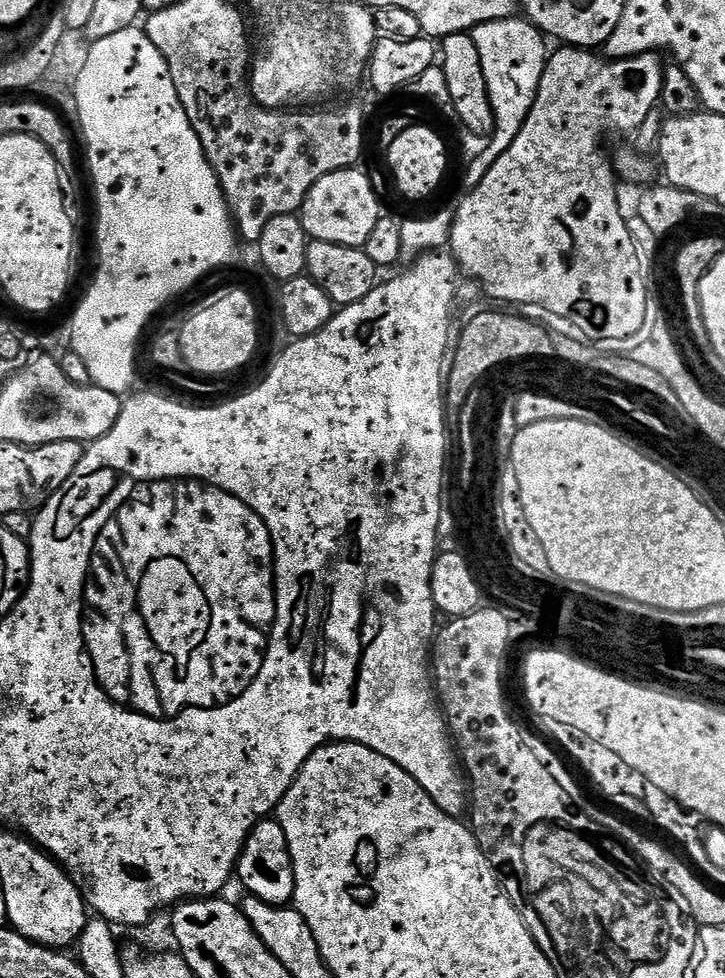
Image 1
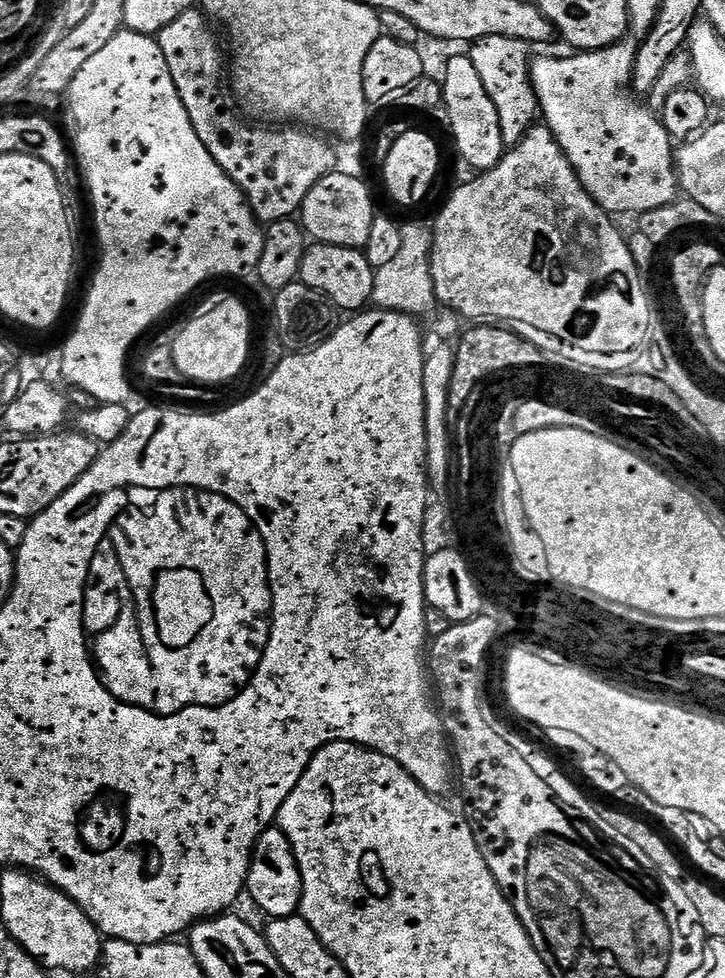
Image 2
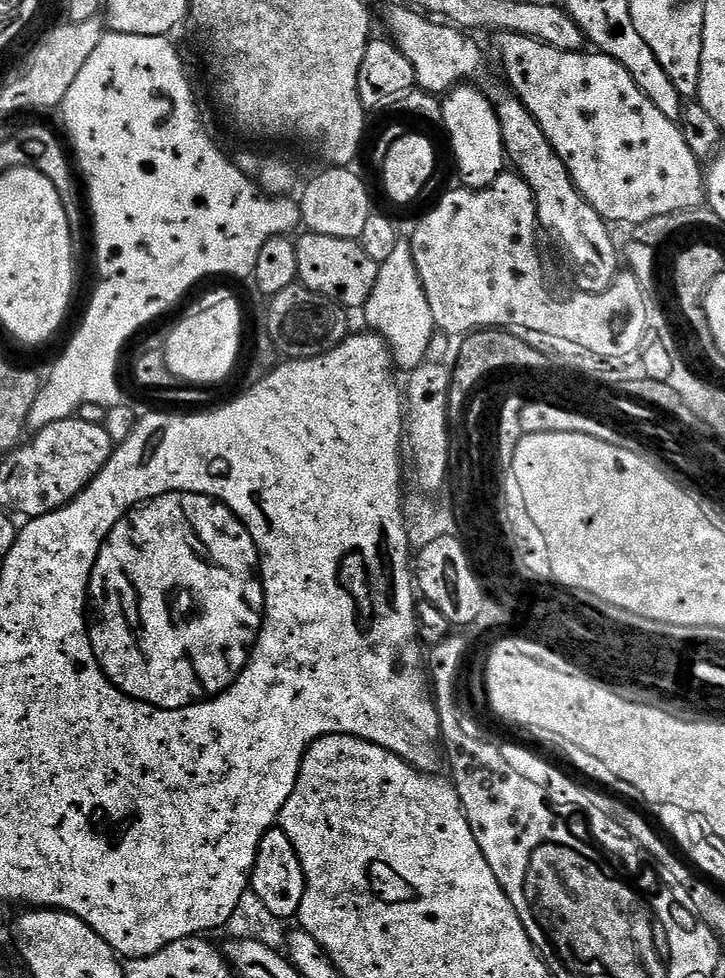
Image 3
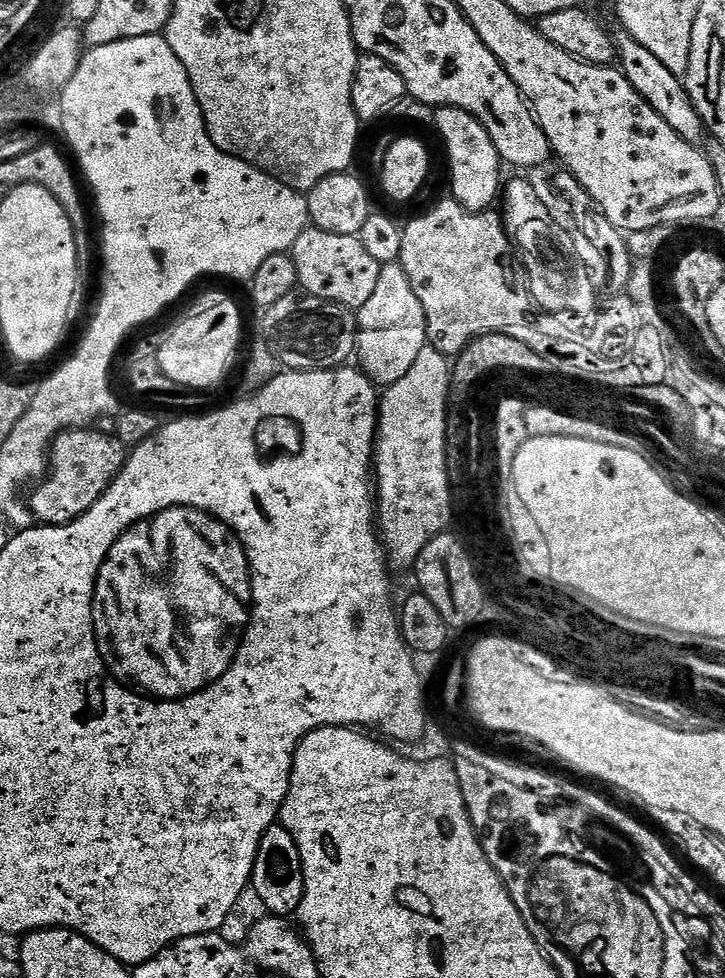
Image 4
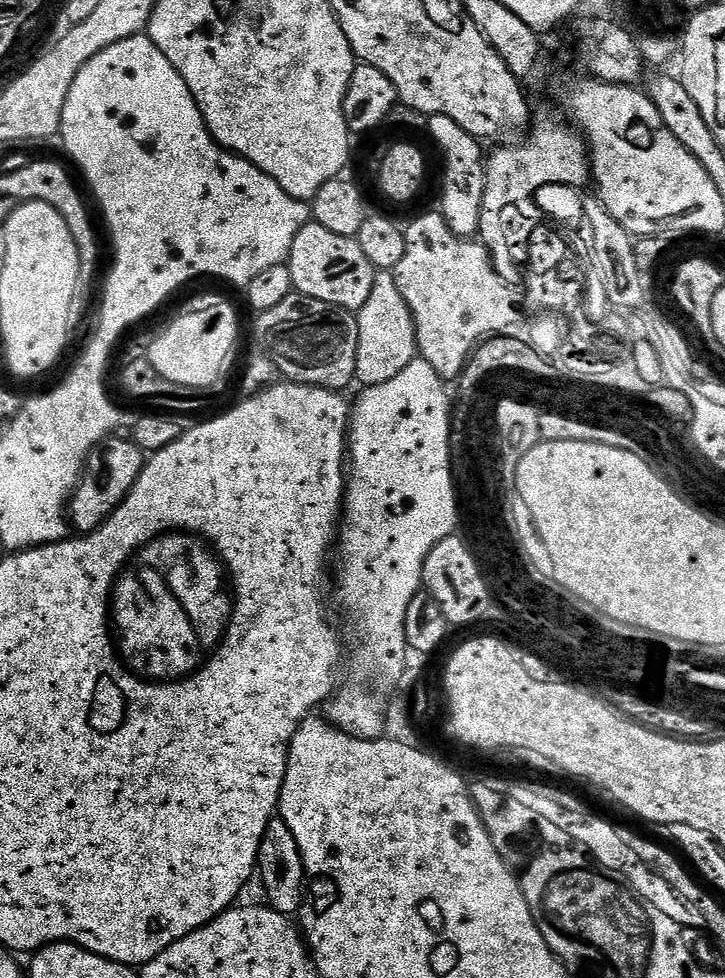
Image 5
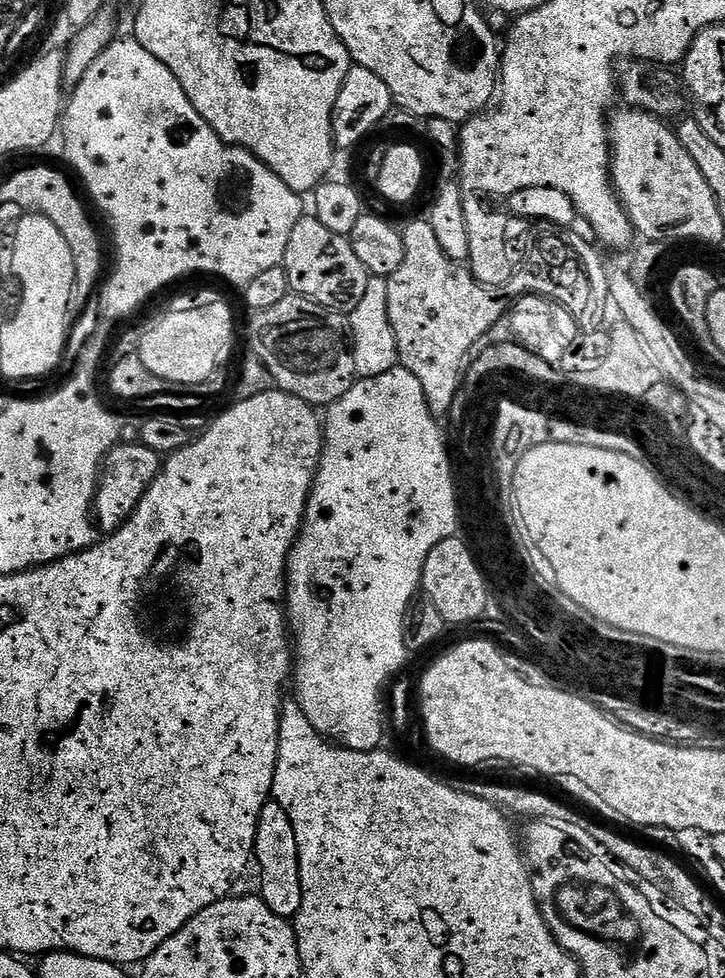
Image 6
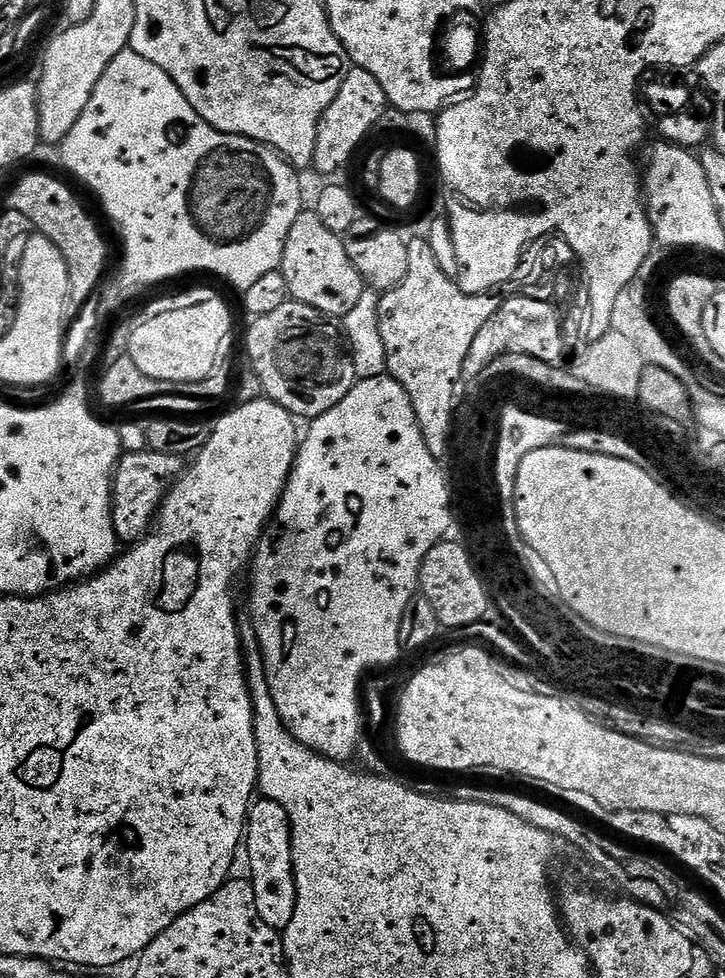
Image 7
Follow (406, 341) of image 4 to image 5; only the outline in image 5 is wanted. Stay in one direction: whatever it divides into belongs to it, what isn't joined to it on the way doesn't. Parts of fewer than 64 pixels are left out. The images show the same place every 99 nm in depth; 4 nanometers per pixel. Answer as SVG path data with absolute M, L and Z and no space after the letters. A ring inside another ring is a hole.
M388 270L377 271L374 290L370 298L361 306L356 316L358 326L358 362L355 383L360 386L378 386L378 382L390 382L401 370L406 370L410 362L417 359L416 327L406 298L398 290L395 275Z

